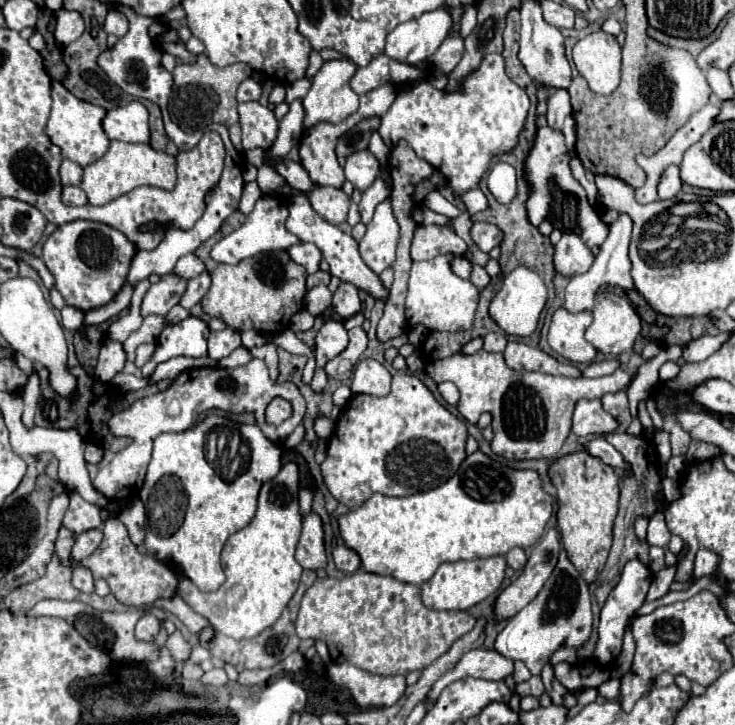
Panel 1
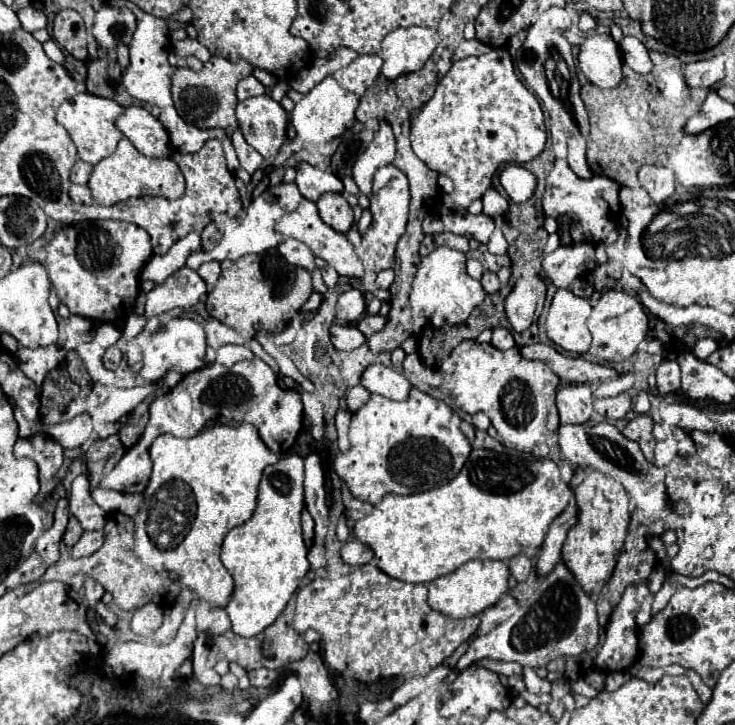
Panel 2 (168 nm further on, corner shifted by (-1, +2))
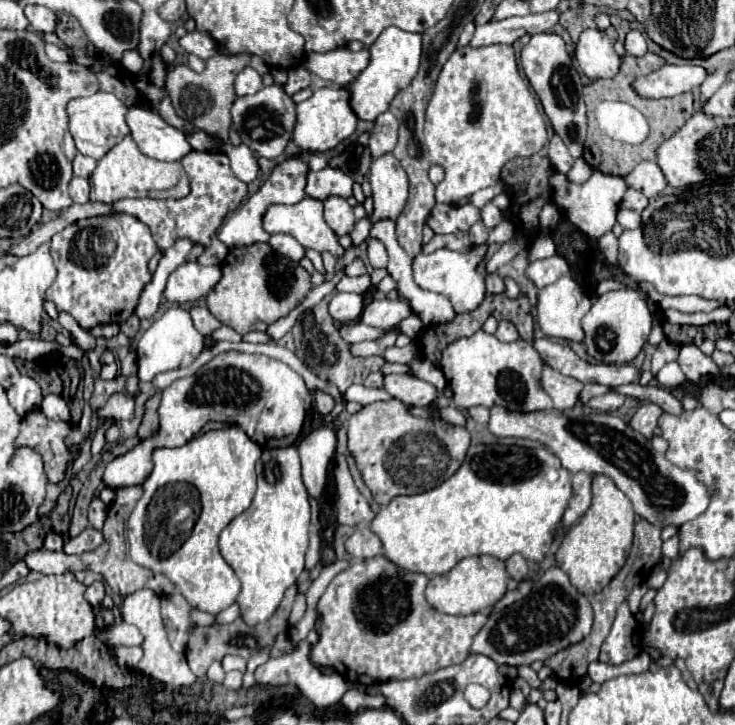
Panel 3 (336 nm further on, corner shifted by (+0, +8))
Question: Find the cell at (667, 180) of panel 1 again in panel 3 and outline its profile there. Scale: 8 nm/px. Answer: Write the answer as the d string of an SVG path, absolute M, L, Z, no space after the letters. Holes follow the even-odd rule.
M640 162L624 180L630 188L644 192L644 196L650 200L658 198L662 194L662 190L668 186L668 182L656 162Z

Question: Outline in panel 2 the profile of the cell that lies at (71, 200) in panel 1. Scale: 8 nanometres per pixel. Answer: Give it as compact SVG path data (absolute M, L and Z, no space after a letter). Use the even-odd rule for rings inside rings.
M71 184L71 190L69 190L69 196L73 202L79 202L79 204L91 204L91 192L87 186L79 186L79 184Z

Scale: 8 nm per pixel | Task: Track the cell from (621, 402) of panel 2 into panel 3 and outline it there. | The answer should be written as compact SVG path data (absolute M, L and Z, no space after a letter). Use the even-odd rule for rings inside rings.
M608 392L604 396L598 396L598 398L592 398L588 402L590 408L594 410L600 410L600 412L616 412L622 404L624 404L626 396L624 394L618 394L618 392Z

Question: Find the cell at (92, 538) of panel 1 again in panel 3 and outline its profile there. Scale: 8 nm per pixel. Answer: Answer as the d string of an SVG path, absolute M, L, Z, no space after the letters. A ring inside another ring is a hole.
M88 526L76 538L70 538L64 544L64 552L66 554L82 554L82 552L98 548L100 544L102 544L102 532L96 530L96 528L92 528L92 526Z

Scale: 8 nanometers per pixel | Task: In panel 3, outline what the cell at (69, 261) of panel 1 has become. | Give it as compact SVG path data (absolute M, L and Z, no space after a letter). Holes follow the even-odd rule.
M110 214L110 216L94 216L86 220L78 220L58 232L50 242L50 254L54 258L54 266L58 268L58 276L54 284L46 290L46 300L52 300L58 310L68 312L84 330L96 324L122 324L126 322L138 304L140 292L144 284L152 278L148 272L148 260L158 252L156 242L146 224L128 214Z

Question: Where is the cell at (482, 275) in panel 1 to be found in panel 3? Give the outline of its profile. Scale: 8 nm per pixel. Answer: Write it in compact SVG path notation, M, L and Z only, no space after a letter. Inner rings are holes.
M488 274L486 276L486 290L490 294L502 294L504 292L504 280L498 274Z

